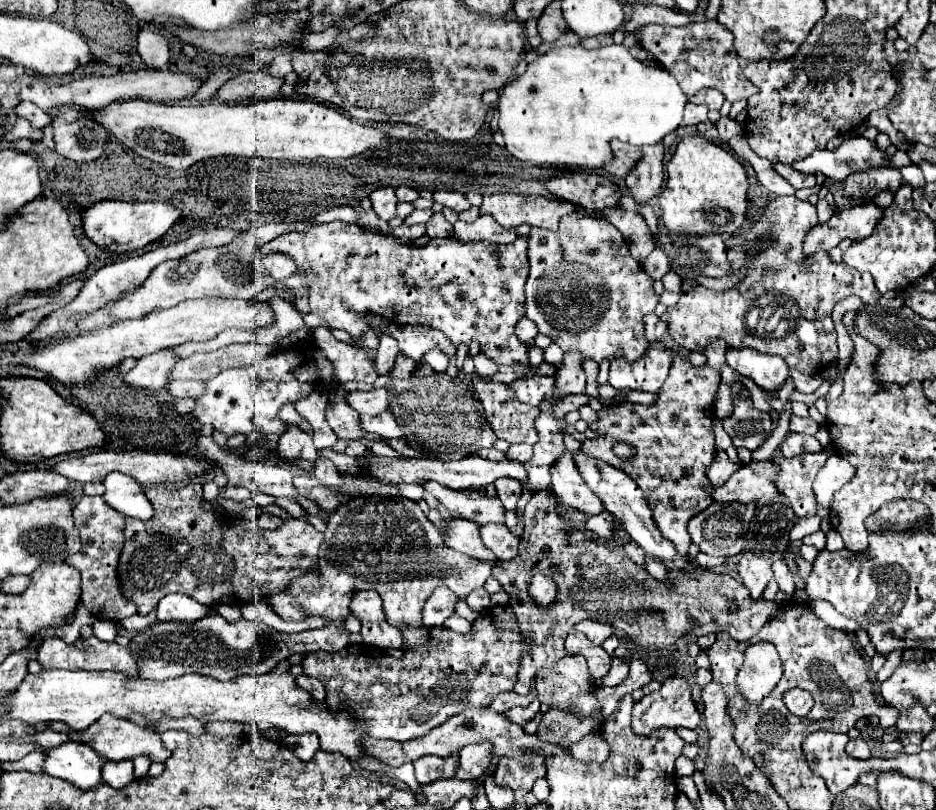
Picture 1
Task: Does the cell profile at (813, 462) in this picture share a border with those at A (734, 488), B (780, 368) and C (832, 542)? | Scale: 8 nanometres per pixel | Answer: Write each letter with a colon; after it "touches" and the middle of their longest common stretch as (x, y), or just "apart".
A: touches (775, 478)
B: apart
C: apart

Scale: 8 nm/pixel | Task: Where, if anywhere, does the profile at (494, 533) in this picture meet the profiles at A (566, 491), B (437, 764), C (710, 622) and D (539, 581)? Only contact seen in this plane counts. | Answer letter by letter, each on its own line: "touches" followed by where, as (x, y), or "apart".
A: apart
B: apart
C: touches (517, 552)
D: apart

